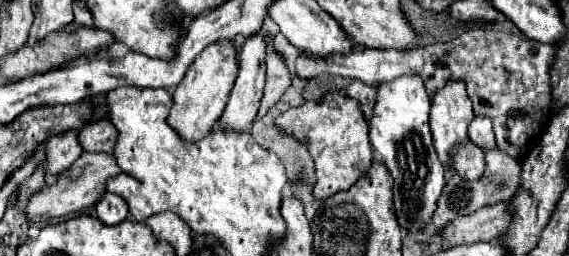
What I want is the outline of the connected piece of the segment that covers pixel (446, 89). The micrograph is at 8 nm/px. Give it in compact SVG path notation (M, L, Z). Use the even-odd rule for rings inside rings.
M450 79L446 85L434 93L430 109L430 131L434 147L440 161L452 175L448 151L454 143L468 139L468 123L472 113L472 101L466 93L466 83L462 79Z

